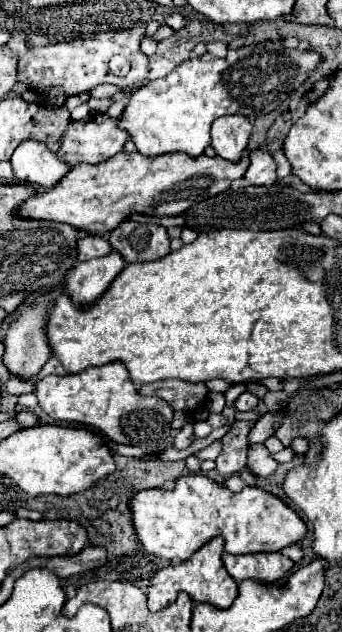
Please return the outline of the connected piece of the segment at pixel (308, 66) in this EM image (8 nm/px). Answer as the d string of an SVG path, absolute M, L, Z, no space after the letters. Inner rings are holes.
M279 41L229 49L225 59L205 53L201 57L187 59L177 65L173 73L133 91L117 125L129 133L141 155L155 157L183 151L197 157L211 143L209 129L213 119L231 113L247 117L273 111L291 91L305 83L317 63L319 57L311 51L287 51Z

